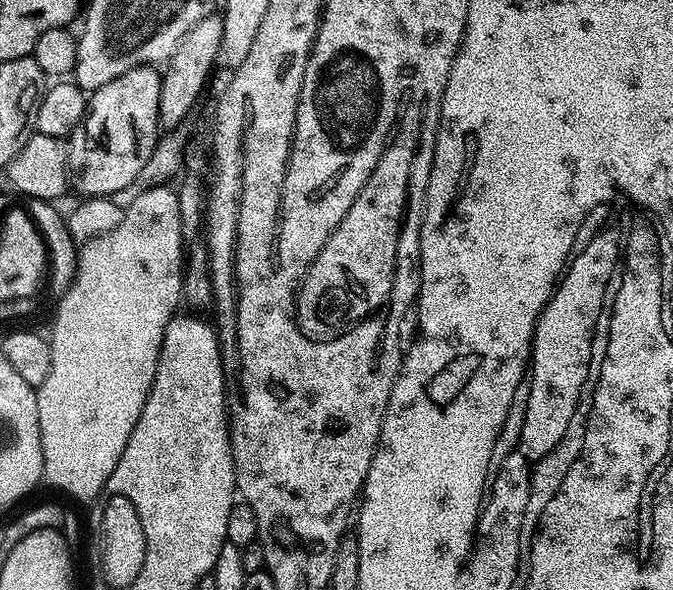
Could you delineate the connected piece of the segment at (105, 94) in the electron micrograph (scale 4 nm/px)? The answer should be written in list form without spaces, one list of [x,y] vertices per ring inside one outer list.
[[[145,66],[126,70],[114,82],[106,82],[97,92],[88,96],[88,110],[84,113],[82,122],[67,137],[68,175],[70,188],[74,193],[81,192],[81,197],[111,197],[118,190],[130,186],[138,178],[142,166],[150,158],[158,141],[160,127],[160,111],[158,110],[158,94],[160,93],[161,73],[155,67]]]

